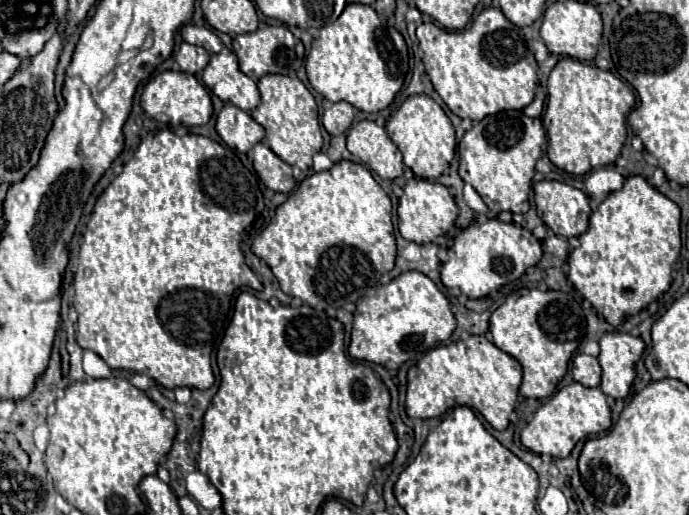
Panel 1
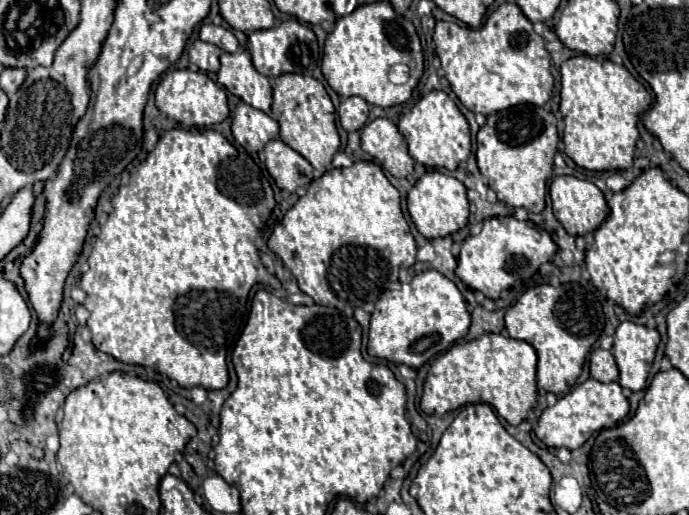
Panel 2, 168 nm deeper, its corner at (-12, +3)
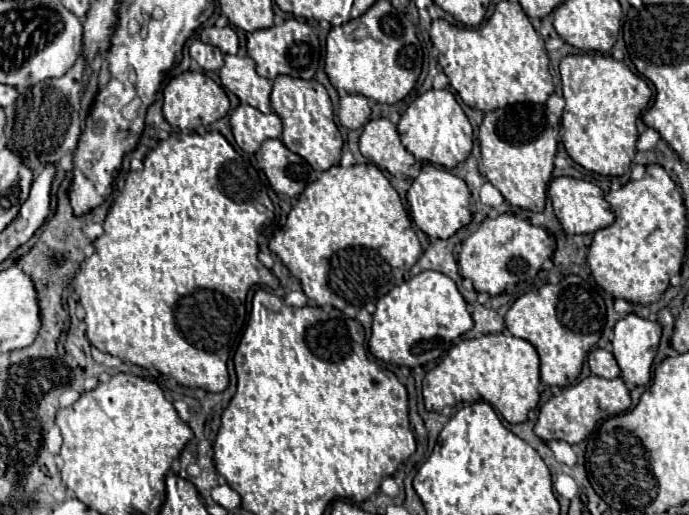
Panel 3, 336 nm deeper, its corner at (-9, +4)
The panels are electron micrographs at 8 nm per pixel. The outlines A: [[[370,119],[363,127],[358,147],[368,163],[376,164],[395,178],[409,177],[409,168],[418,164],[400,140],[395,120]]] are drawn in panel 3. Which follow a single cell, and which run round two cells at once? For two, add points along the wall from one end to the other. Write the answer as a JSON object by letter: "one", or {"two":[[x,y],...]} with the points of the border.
{"A":"one"}

